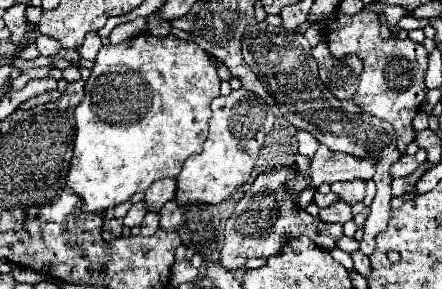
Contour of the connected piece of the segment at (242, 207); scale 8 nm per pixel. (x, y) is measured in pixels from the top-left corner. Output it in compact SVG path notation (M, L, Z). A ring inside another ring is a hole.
M287 167L261 173L255 179L255 183L249 187L249 191L243 195L243 199L237 203L237 207L233 209L233 213L225 225L225 241L223 241L223 249L221 249L221 265L225 269L235 271L235 269L245 267L245 261L251 257L267 259L271 255L281 253L281 247L283 247L281 241L287 235L289 235L287 241L291 241L299 235L307 235L321 249L335 247L335 239L343 235L343 225L339 225L339 223L347 223L353 217L351 205L347 205L345 201L335 201L333 205L319 211L321 219L313 219L307 211L299 211L295 207L297 199L287 193L285 183L291 177L295 177L295 169L287 169Z

